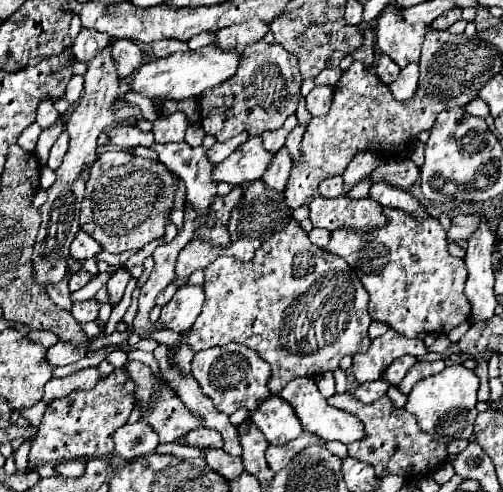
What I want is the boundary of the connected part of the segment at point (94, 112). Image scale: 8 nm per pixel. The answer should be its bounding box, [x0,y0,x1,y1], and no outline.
[32,42,136,288]

